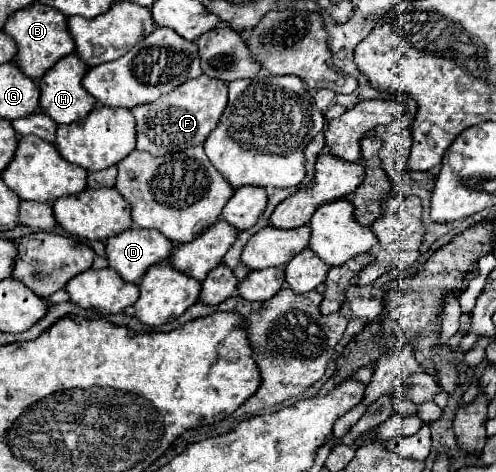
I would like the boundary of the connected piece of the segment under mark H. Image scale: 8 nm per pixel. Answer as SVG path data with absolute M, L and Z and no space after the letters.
M67 55L61 61L57 61L39 81L41 89L41 99L39 99L39 109L45 111L57 125L67 125L79 119L85 119L87 113L95 107L95 99L81 87L81 79L87 73L87 65L75 55Z

